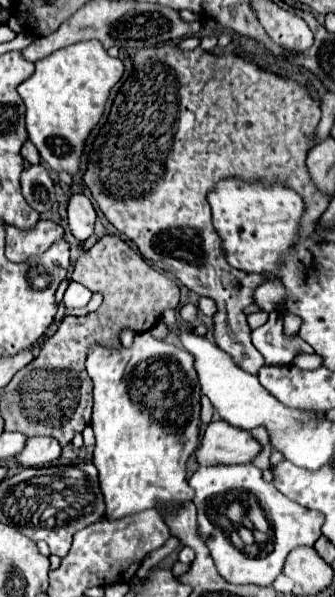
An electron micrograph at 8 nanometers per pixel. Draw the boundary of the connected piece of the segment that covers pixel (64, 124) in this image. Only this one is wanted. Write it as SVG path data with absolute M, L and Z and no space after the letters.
M80 41L70 47L64 47L40 61L36 61L36 71L32 77L18 85L18 95L26 105L26 131L30 141L36 145L44 163L48 163L54 171L68 171L74 175L80 167L80 155L84 151L84 143L90 131L102 117L106 99L110 89L120 81L124 73L124 65L118 57L110 57L100 41Z

